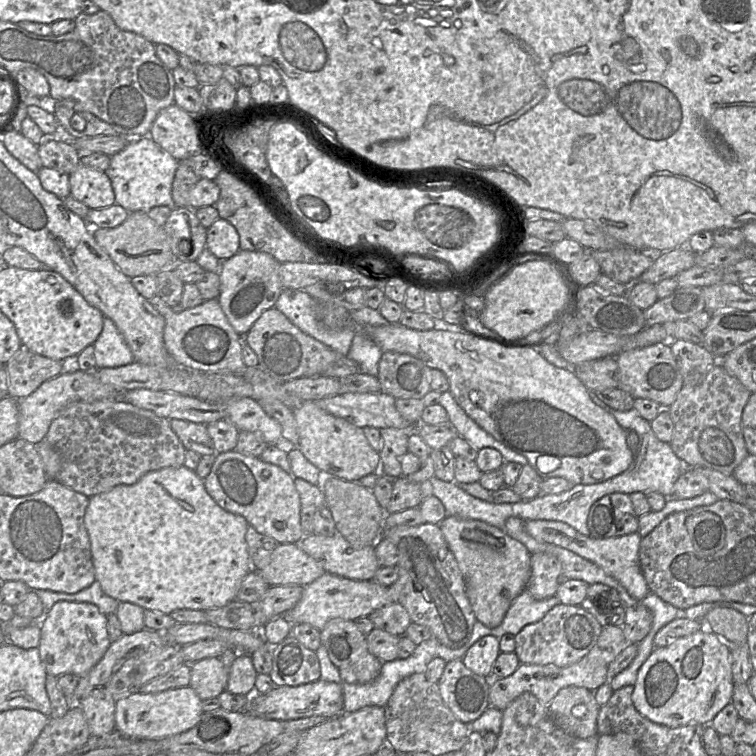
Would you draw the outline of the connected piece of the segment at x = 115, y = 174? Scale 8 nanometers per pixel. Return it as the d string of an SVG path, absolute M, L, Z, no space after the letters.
M150 136L127 139L126 147L110 157L110 165L104 171L111 180L115 203L129 213L136 211L148 213L153 207L162 205L173 208L172 183L179 161Z

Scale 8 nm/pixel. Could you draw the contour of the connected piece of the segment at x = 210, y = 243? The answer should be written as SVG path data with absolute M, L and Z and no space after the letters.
M219 217L207 228L206 248L220 261L231 258L240 250L239 234L236 228Z

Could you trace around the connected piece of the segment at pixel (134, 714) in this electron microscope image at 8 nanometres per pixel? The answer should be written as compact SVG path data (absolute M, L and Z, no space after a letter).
M190 686L158 693L131 693L116 698L115 730L130 739L164 739L188 731L204 713L202 700Z

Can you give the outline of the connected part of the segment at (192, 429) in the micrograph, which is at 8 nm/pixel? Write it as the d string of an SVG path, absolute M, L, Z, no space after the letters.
M171 419L169 421L172 430L186 450L195 451L201 456L217 454L205 424L181 419Z

